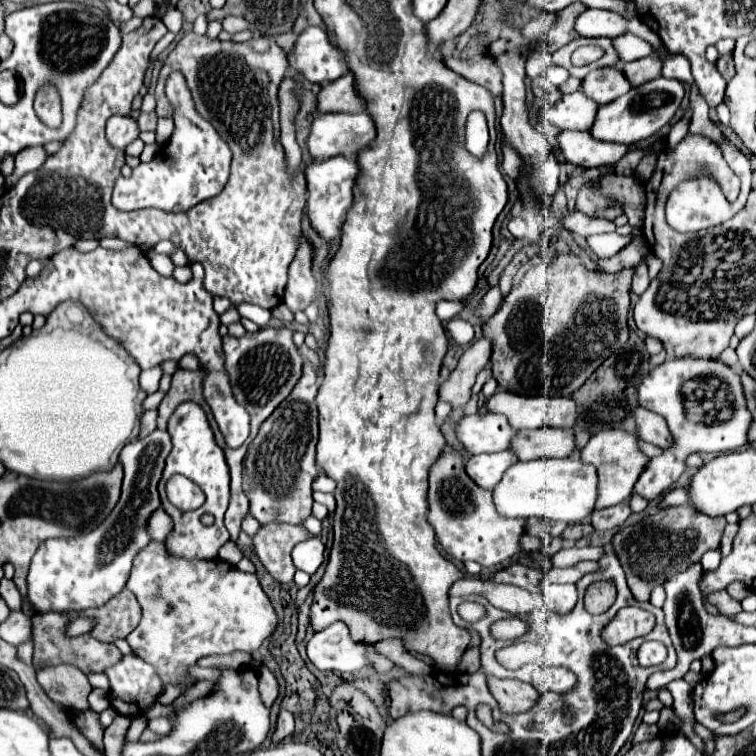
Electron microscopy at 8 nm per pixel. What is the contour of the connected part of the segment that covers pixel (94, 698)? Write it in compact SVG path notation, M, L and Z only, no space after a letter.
M93 690L93 692L91 692L91 708L93 708L97 714L101 714L103 710L109 708L109 704L107 704L107 692L105 692L105 690Z

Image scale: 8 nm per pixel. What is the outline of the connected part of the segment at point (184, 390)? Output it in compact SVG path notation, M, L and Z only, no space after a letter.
M179 368L175 374L173 374L173 382L171 382L171 388L169 392L165 394L163 402L159 404L159 420L157 420L157 428L159 430L165 430L167 428L167 422L171 418L171 414L175 412L175 408L181 404L181 402L197 402L207 416L211 416L211 410L203 398L203 380L205 380L205 370L183 370Z

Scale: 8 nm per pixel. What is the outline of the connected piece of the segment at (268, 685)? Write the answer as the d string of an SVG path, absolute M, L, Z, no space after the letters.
M261 668L261 670L259 670L259 686L261 686L261 688L259 688L261 700L263 700L263 704L269 708L269 706L275 702L277 694L279 694L279 684L277 684L273 672L269 672L267 668Z

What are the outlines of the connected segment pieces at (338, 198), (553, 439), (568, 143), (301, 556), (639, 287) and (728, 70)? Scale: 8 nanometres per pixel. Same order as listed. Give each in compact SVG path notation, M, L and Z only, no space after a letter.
M335 156L329 160L317 160L311 166L307 166L307 170L305 170L307 192L309 192L307 212L309 212L309 220L311 220L313 228L323 238L333 240L333 238L341 236L345 214L349 212L349 208L355 202L353 188L355 188L355 180L357 180L359 172L361 172L361 168L359 168L357 160L349 160L343 156Z
M537 428L531 432L519 432L511 446L519 460L535 458L565 458L577 450L573 428Z
M565 130L557 136L557 142L567 162L581 168L599 168L615 164L629 152L629 146L597 140L591 136L591 132Z
M313 536L305 542L299 542L293 548L293 564L297 570L303 570L307 574L315 574L317 568L323 564L323 552L325 552L323 542L317 536Z
M641 260L641 264L635 268L635 274L633 274L633 284L631 284L631 290L635 294L643 294L649 286L649 276L647 276L647 264L645 260Z
M733 54L719 56L719 60L717 60L717 70L719 70L721 76L729 82L729 80L735 76L735 62L733 62Z

